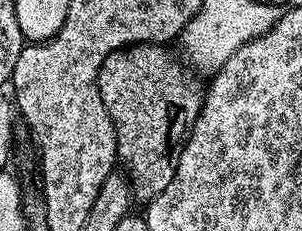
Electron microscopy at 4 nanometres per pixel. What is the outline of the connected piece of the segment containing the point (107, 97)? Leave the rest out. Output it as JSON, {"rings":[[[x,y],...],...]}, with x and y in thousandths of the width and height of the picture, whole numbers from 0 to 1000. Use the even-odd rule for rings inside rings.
{"rings":[[[417,195],[354,238],[328,290],[321,372],[374,524],[387,697],[414,710],[454,879],[507,870],[566,792],[593,632],[666,476],[672,368],[576,229],[546,195]]]}

